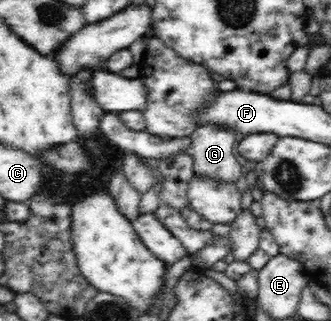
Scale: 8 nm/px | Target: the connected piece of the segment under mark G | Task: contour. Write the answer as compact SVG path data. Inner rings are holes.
M206 124L194 129L189 139L188 152L194 159L194 173L224 179L226 184L237 182L242 176L236 161L235 132L223 126Z

